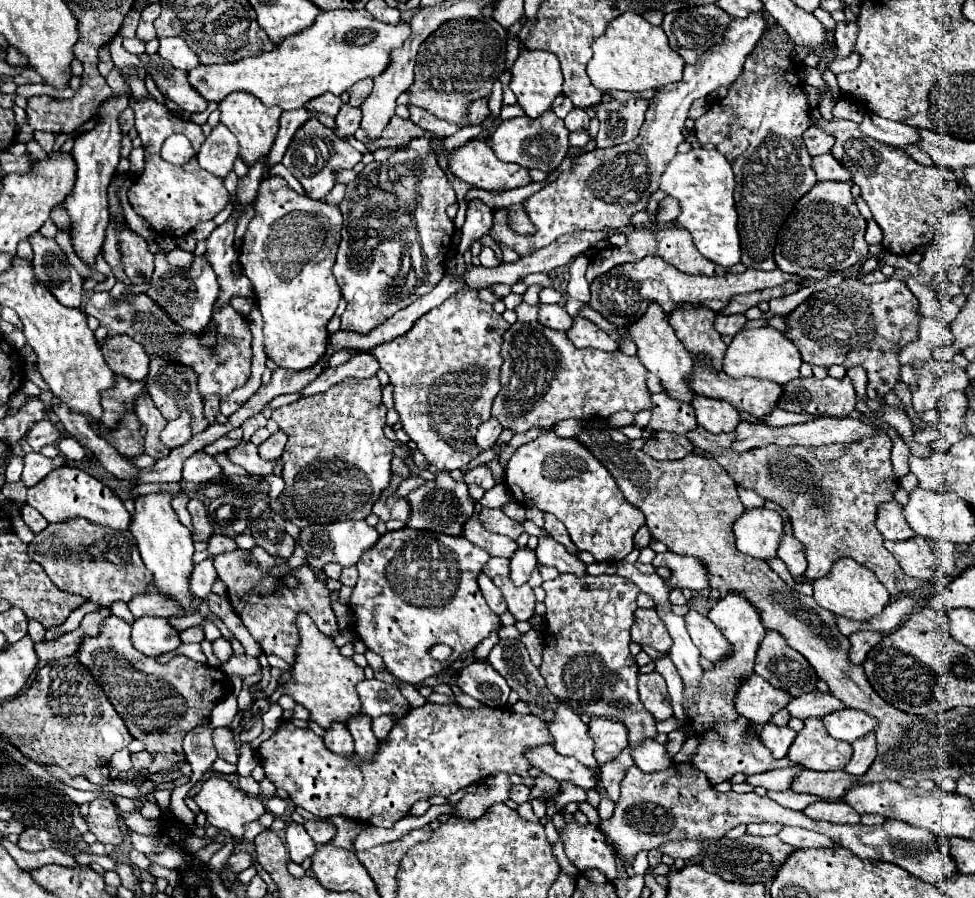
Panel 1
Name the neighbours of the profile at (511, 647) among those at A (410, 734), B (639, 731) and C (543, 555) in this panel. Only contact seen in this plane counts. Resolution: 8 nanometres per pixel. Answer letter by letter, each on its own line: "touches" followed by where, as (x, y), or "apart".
A: touches (538, 717)
B: touches (547, 686)
C: apart

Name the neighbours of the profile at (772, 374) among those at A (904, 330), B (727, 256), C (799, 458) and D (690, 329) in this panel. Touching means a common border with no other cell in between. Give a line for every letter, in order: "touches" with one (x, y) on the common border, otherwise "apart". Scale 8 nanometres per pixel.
A: touches (795, 345)
B: apart
C: apart
D: touches (723, 358)

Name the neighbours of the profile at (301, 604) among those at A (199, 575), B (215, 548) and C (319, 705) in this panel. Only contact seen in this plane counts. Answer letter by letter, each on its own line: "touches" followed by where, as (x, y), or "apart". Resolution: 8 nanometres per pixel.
A: touches (215, 567)
B: touches (225, 552)
C: touches (299, 634)

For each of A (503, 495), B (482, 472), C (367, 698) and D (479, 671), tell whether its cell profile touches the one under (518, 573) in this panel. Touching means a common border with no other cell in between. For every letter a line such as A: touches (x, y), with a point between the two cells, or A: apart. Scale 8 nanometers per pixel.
A: apart
B: apart
C: apart
D: apart

